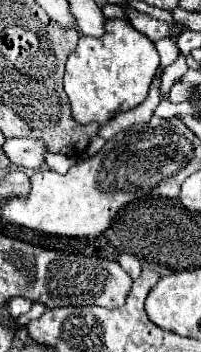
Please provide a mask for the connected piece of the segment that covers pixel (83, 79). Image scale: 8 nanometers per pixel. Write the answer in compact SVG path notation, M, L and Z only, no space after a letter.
M107 19L107 31L103 37L81 37L75 51L65 65L65 93L71 103L71 113L77 123L107 123L113 115L129 111L145 101L155 71L159 67L159 55L149 37L139 33L125 19Z

